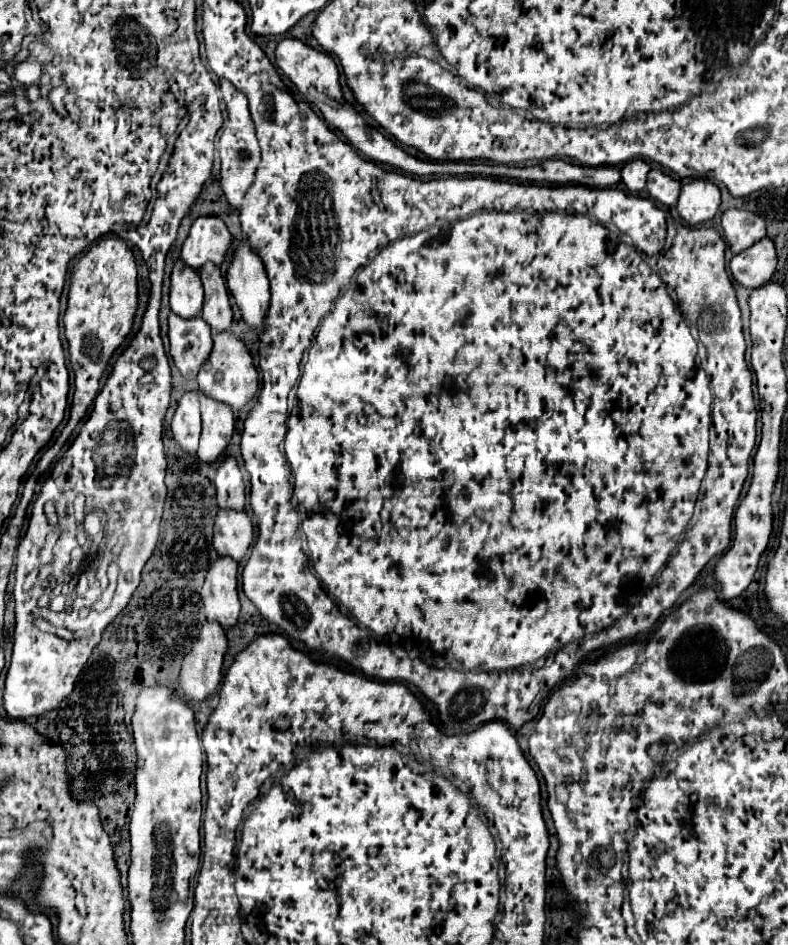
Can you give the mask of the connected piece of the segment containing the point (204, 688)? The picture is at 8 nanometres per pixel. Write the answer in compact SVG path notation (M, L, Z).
M205 621L201 633L181 665L181 689L187 701L203 701L221 683L223 655L227 651L225 631L217 621Z

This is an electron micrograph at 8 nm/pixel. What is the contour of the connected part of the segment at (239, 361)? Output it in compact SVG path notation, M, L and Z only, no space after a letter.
M231 331L215 333L213 335L213 351L211 351L209 359L201 365L201 371L197 375L199 391L229 405L235 411L239 411L257 393L257 389L259 389L257 377L259 375L257 375L257 369L253 365L253 357L251 357L249 349L245 347L245 343Z

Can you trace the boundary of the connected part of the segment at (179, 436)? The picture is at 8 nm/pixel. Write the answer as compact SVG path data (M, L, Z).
M189 391L181 397L177 411L173 415L171 433L177 445L181 445L185 451L195 453L201 433L201 417L199 417L199 393Z

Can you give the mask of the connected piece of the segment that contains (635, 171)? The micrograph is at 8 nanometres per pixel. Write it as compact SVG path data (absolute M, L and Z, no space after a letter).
M633 159L633 161L625 163L621 169L623 183L627 185L629 191L641 191L645 187L647 173L649 173L649 165L643 159Z

